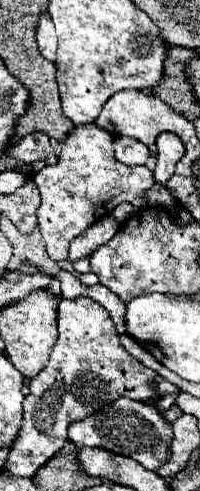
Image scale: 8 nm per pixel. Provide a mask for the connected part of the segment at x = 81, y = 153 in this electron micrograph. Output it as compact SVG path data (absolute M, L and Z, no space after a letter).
M97 124L75 126L63 140L59 162L45 166L33 176L41 192L41 206L37 210L39 230L47 244L51 260L67 258L69 242L81 236L91 224L107 216L117 204L131 202L143 206L143 194L153 186L153 172L147 166L125 166L113 154L113 136Z

